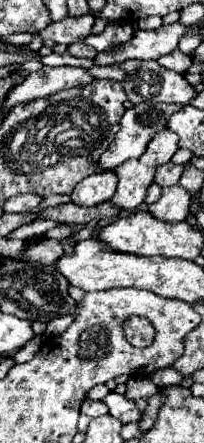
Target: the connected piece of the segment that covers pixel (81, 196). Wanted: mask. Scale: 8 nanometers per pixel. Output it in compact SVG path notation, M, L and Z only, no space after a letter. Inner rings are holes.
M112 170L92 174L74 188L72 202L78 206L96 206L96 204L108 202L116 194L116 184L118 184L118 178Z

